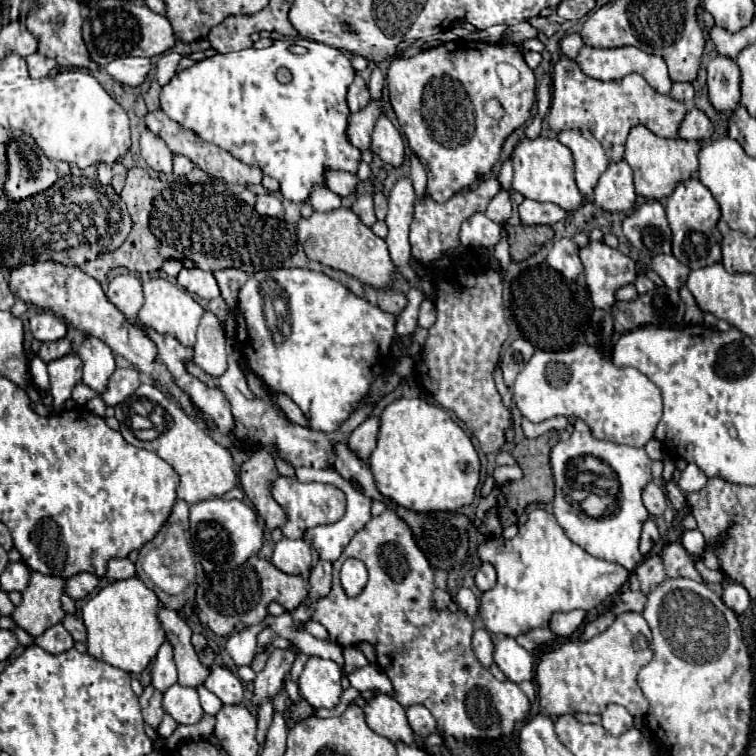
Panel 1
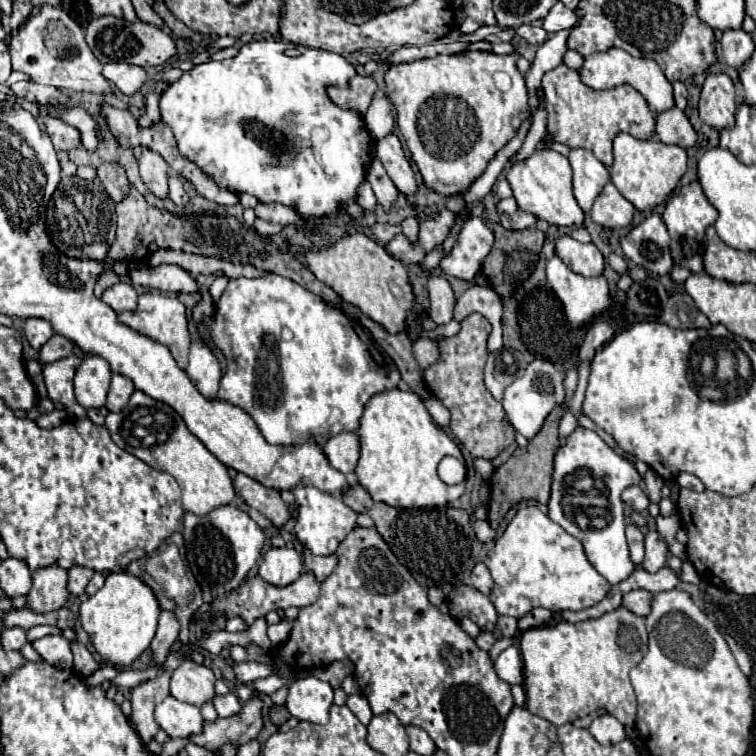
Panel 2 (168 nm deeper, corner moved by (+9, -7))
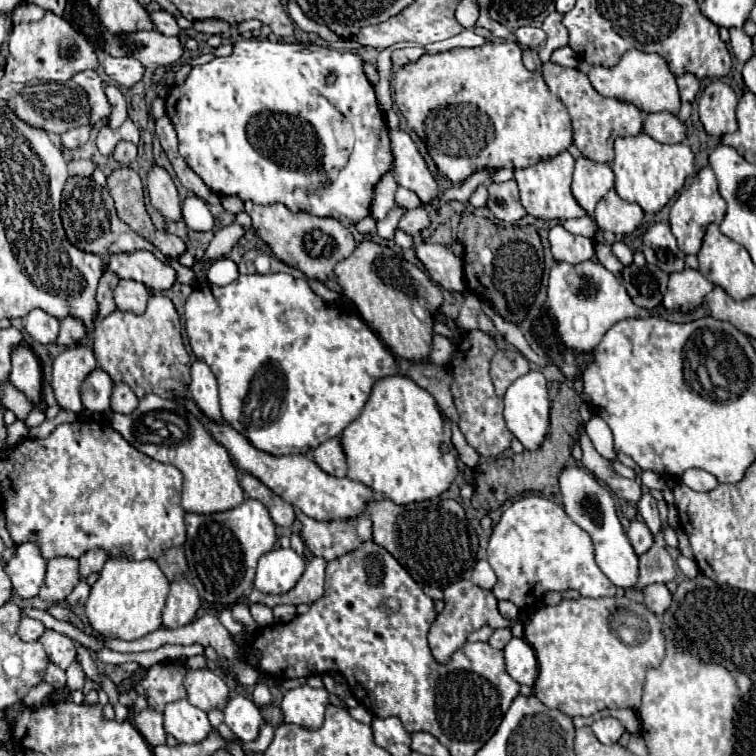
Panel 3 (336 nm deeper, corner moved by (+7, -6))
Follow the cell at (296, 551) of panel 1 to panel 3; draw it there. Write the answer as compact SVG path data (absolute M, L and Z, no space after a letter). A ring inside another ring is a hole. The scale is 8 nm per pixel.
M272 549L258 561L254 587L262 593L286 593L304 573L304 559L292 549Z

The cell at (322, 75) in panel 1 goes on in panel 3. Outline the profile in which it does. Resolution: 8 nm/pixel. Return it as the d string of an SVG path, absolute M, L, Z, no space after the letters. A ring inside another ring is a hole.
M242 39L234 43L234 53L230 57L216 57L210 63L192 67L190 75L182 85L176 85L170 89L166 97L166 115L170 117L176 133L178 133L178 145L180 155L184 161L192 167L196 175L218 195L238 195L242 201L252 201L258 205L272 205L272 203L284 203L292 211L306 211L316 217L334 217L344 227L356 225L360 219L370 215L370 201L372 191L378 179L392 169L392 153L390 153L390 139L388 139L388 127L382 115L382 109L378 109L378 101L374 95L372 83L366 79L362 69L362 59L354 55L352 51L336 51L328 47L318 47L312 43L282 43L282 41L268 41L268 39ZM336 75L336 81L332 87L326 85L326 77Z

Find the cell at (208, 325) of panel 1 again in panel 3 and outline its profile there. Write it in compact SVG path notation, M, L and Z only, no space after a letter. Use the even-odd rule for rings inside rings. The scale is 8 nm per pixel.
M196 359L192 363L192 381L190 381L190 393L196 405L202 409L202 413L212 421L222 421L220 415L220 403L218 403L218 381L214 379L214 373L206 363Z

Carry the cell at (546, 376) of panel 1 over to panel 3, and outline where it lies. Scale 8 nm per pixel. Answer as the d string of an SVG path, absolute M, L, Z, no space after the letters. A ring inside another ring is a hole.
M530 371L516 379L506 395L504 395L504 419L508 429L514 433L514 437L526 447L526 449L538 449L540 443L546 437L546 421L548 421L548 409L550 409L550 399L548 399L548 387L546 379L540 371Z

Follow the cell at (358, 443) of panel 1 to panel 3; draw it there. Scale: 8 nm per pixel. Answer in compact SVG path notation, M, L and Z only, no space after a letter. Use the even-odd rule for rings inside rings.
M334 437L334 439L328 439L326 443L318 445L314 449L314 461L330 475L334 477L346 477L346 471L348 471L348 463L346 463L346 453L342 449L342 443L340 443L340 437Z

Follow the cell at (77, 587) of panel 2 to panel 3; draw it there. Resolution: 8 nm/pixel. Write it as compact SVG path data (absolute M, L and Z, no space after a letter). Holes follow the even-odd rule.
M92 549L92 551L84 553L84 555L78 559L78 563L80 563L80 577L86 579L90 573L102 571L106 559L108 559L106 551L100 551L100 549Z

